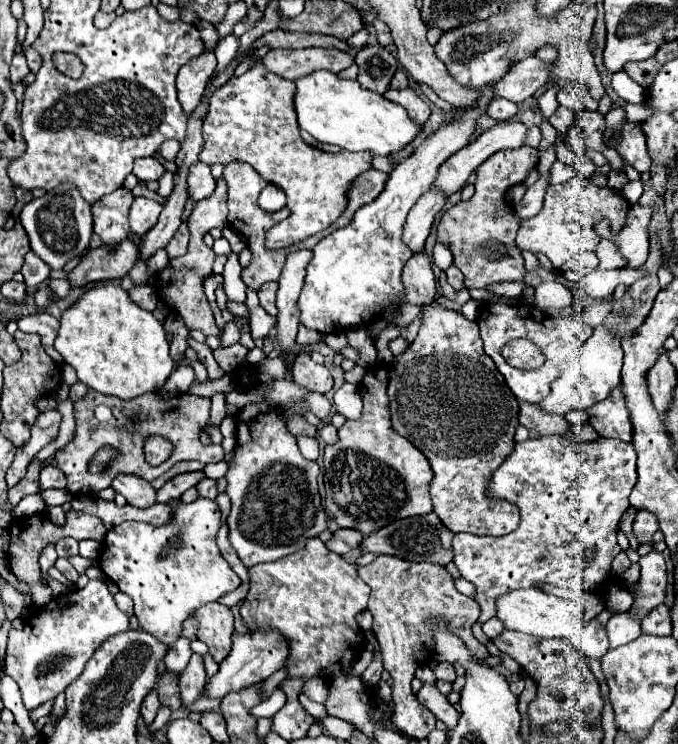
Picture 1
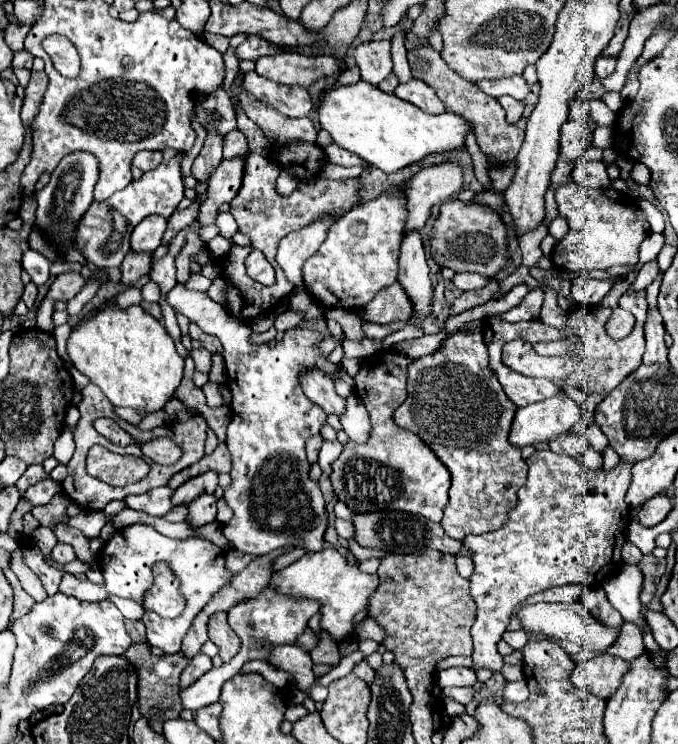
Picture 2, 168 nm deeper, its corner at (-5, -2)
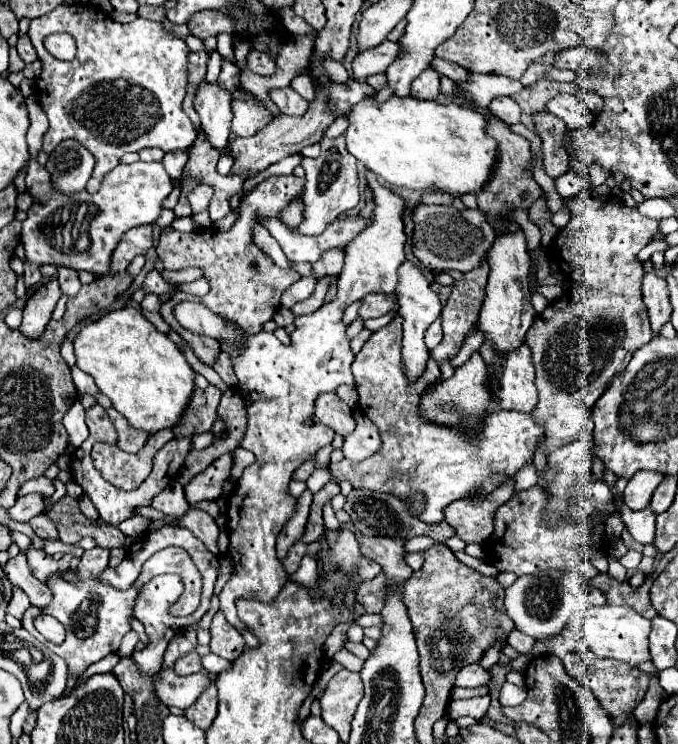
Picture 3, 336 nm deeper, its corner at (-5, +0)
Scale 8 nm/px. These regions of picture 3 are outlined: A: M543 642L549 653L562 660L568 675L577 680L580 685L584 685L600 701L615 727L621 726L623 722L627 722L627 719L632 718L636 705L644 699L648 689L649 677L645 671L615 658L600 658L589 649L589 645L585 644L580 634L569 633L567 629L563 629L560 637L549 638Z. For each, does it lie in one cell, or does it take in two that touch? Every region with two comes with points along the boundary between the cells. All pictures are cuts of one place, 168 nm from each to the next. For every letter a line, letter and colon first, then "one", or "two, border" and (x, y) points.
A: one

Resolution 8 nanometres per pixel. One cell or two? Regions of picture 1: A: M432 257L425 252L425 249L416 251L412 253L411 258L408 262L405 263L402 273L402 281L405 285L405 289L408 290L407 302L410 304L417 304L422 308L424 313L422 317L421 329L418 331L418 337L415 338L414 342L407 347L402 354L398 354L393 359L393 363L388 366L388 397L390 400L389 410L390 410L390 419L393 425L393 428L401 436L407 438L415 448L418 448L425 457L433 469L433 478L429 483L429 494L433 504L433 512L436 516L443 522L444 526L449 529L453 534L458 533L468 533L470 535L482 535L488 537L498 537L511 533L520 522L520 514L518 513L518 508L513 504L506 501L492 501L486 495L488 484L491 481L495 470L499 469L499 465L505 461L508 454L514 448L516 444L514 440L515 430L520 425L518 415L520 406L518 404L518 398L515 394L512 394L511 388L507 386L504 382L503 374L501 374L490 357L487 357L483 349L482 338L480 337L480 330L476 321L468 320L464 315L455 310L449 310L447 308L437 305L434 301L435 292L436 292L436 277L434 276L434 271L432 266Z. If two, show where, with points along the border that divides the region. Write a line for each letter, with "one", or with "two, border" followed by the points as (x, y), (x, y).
A: one

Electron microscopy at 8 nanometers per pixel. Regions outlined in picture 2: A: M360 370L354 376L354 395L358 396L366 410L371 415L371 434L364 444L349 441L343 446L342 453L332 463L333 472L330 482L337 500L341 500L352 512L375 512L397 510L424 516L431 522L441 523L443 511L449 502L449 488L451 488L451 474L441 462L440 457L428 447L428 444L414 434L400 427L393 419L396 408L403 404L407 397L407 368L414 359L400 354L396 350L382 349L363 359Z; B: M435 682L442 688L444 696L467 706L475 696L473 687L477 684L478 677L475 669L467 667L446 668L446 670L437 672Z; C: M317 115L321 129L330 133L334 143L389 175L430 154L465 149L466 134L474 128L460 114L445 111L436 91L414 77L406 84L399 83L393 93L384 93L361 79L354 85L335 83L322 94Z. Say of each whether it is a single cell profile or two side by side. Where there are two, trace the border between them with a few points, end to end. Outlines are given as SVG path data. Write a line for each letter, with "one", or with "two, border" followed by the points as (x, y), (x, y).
A: one
B: two, border (472, 687), (447, 686), (442, 689)
C: two, border (393, 93), (401, 99), (417, 105), (424, 111), (430, 113), (445, 111)

